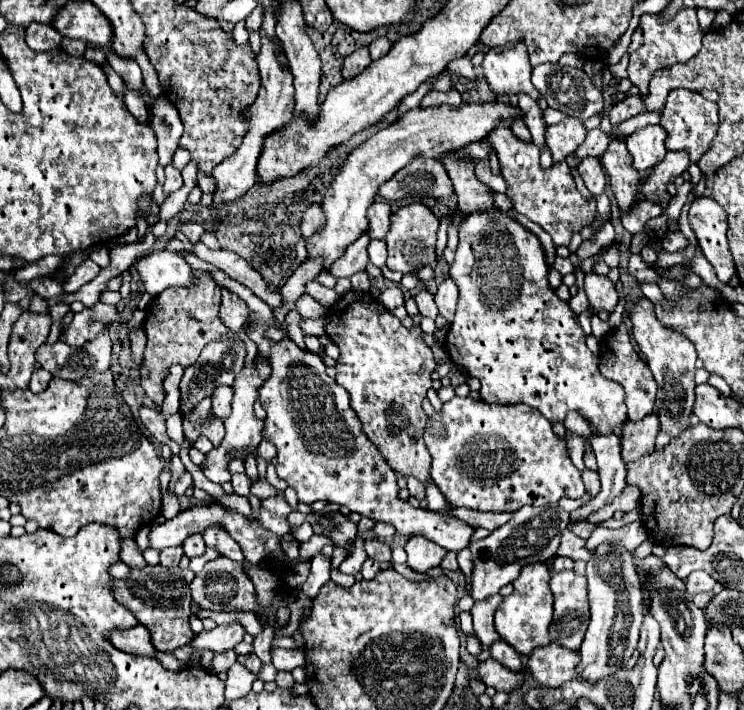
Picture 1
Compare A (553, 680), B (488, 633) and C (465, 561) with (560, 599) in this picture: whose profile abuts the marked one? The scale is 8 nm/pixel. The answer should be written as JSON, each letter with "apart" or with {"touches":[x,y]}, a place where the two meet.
{"A":{"touches":[564,646]},"B":"apart","C":"apart"}

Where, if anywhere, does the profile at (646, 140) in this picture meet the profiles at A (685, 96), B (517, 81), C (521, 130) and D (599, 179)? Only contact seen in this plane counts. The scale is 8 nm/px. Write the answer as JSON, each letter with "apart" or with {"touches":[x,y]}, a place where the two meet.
{"A":{"touches":[666,136]},"B":"apart","C":"apart","D":"apart"}

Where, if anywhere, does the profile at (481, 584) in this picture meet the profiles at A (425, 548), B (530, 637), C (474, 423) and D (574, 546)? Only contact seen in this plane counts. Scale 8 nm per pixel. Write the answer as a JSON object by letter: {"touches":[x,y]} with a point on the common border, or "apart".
{"A":"apart","B":{"touches":[523,567]},"C":{"touches":[533,505]},"D":{"touches":[559,541]}}

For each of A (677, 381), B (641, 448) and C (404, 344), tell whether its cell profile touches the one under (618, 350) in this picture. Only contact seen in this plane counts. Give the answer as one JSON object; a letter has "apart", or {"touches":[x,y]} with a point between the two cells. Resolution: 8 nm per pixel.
{"A":{"touches":[653,378]},"B":{"touches":[641,419]},"C":"apart"}

